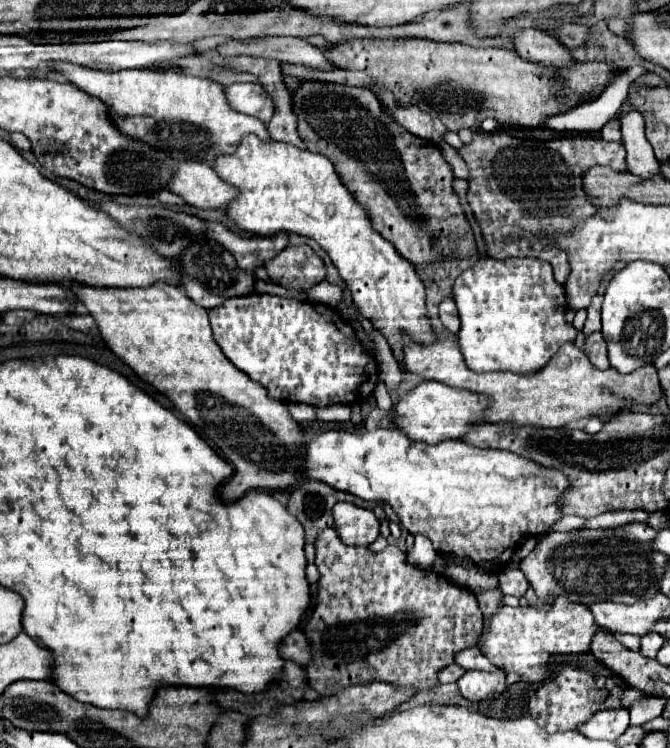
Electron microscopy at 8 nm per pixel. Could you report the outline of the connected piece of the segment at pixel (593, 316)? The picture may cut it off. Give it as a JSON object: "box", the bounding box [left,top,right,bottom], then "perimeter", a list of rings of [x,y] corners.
{"box":[583,296,603,336],"perimeter":[[[595,296],[593,304],[587,308],[587,322],[583,326],[585,336],[601,330],[601,302],[603,302],[603,296]]]}

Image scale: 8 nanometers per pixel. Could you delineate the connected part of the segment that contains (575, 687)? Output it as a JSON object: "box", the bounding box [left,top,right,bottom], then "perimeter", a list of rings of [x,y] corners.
{"box":[529,664,621,732],"perimeter":[[[559,664],[553,670],[553,678],[545,680],[543,686],[531,696],[529,714],[547,732],[575,730],[579,724],[587,722],[587,718],[591,718],[597,710],[601,710],[601,708],[619,708],[621,706],[619,692],[621,692],[621,688],[615,686],[613,678],[591,676],[585,670]]]}

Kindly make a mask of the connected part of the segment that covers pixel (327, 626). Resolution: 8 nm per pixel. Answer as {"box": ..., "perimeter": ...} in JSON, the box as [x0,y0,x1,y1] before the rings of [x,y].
{"box":[303,528,483,694],"perimeter":[[[327,528],[315,540],[315,548],[315,564],[321,578],[303,632],[313,652],[313,662],[307,666],[309,686],[319,694],[337,694],[347,686],[375,680],[391,682],[393,686],[415,686],[415,694],[429,692],[439,684],[439,670],[455,662],[457,650],[477,644],[483,630],[483,614],[473,592],[449,582],[449,578],[439,572],[407,564],[405,554],[397,546],[387,546],[375,554],[369,548],[343,544],[337,530]]]}

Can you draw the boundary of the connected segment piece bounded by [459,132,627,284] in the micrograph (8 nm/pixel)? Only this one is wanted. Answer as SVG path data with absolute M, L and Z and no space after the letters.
M475 132L473 142L461 148L459 152L471 170L467 200L483 230L489 256L499 260L511 258L511 256L535 256L535 258L547 260L553 266L555 280L559 284L567 282L567 274L571 272L567 254L563 254L559 246L551 246L535 238L535 234L539 234L539 230L571 230L571 226L577 226L579 222L583 222L583 218L591 218L591 214L573 212L573 200L589 200L587 192L583 190L583 172L587 172L591 166L611 166L617 172L627 172L625 148L617 142L607 142L601 138L577 136L577 138L563 138L563 140L551 140L551 142L537 142L537 140L519 140L505 132L501 134Z

